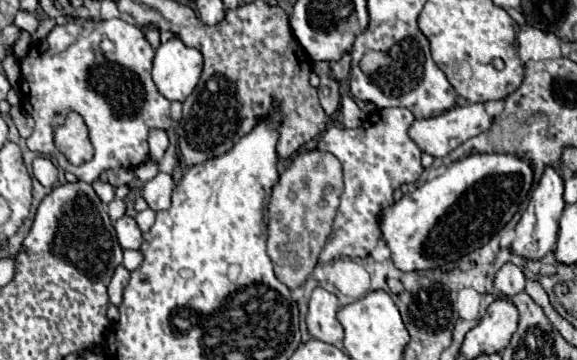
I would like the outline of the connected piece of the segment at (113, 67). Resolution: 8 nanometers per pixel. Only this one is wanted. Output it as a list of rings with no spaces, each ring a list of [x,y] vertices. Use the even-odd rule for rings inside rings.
[[[84,20],[84,22],[66,22],[58,24],[46,40],[34,44],[26,58],[20,60],[22,68],[22,106],[28,110],[28,114],[34,118],[36,126],[32,136],[26,140],[28,148],[42,154],[42,156],[54,156],[58,164],[76,174],[78,180],[92,184],[100,172],[108,168],[130,168],[134,170],[138,164],[146,162],[150,158],[148,154],[148,130],[150,128],[170,128],[170,100],[166,100],[154,80],[152,80],[152,58],[154,48],[146,40],[144,32],[126,22],[126,20]],[[56,112],[66,118],[68,112],[76,112],[84,118],[84,124],[88,128],[88,138],[94,146],[94,156],[90,162],[84,162],[82,166],[72,166],[64,154],[54,146],[54,130],[56,130]]]

